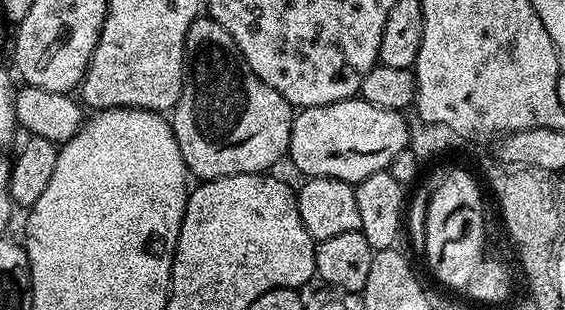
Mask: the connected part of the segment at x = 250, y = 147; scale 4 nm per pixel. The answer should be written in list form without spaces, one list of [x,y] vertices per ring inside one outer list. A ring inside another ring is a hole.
[[[198,16],[191,24],[191,28],[187,28],[185,79],[183,80],[179,100],[171,111],[175,140],[179,144],[179,152],[183,152],[183,160],[190,175],[197,180],[208,180],[210,178],[222,178],[223,176],[235,176],[236,174],[263,174],[272,171],[274,169],[272,166],[280,158],[284,159],[288,155],[294,117],[294,107],[290,106],[287,100],[283,100],[283,96],[279,96],[279,92],[275,92],[275,88],[267,88],[267,84],[263,84],[263,80],[259,80],[259,76],[255,76],[255,72],[251,72],[251,68],[245,63],[239,48],[235,44],[235,40],[231,40],[231,32],[227,32],[227,28],[223,28],[223,24],[219,24],[214,18]]]

